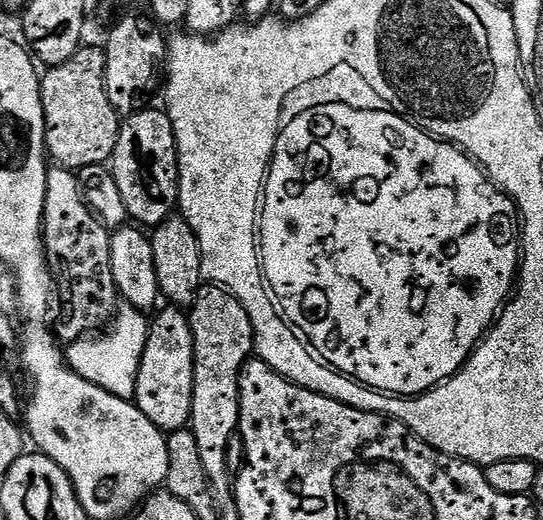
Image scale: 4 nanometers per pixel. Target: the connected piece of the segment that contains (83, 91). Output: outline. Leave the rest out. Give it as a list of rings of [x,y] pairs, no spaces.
[[[82,46],[66,62],[51,65],[43,73],[40,97],[44,111],[44,147],[61,168],[79,170],[108,164],[118,146],[122,117],[114,110],[110,94],[106,94],[107,57],[103,47]]]

